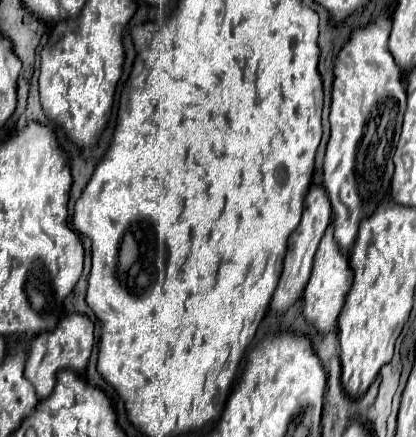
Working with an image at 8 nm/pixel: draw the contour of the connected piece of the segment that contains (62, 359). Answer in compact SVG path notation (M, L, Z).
M67 314L59 320L53 330L41 332L29 350L29 360L25 366L25 378L33 384L39 398L47 398L55 386L55 376L59 370L69 368L73 372L83 372L93 348L93 328L91 320L85 314Z

